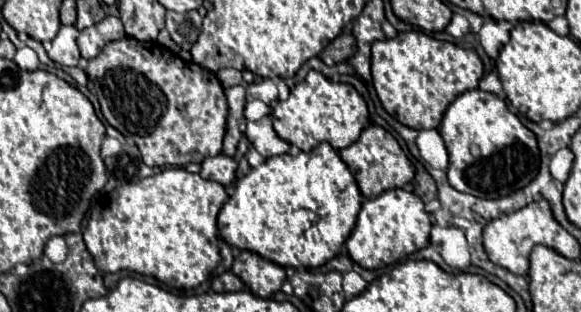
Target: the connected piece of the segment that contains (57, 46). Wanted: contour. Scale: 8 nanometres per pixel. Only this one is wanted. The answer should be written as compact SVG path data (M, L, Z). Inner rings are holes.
M61 25L57 37L51 41L51 49L49 49L49 57L63 65L63 67L73 67L77 65L77 61L81 59L79 49L77 49L77 37L79 31L73 25Z

